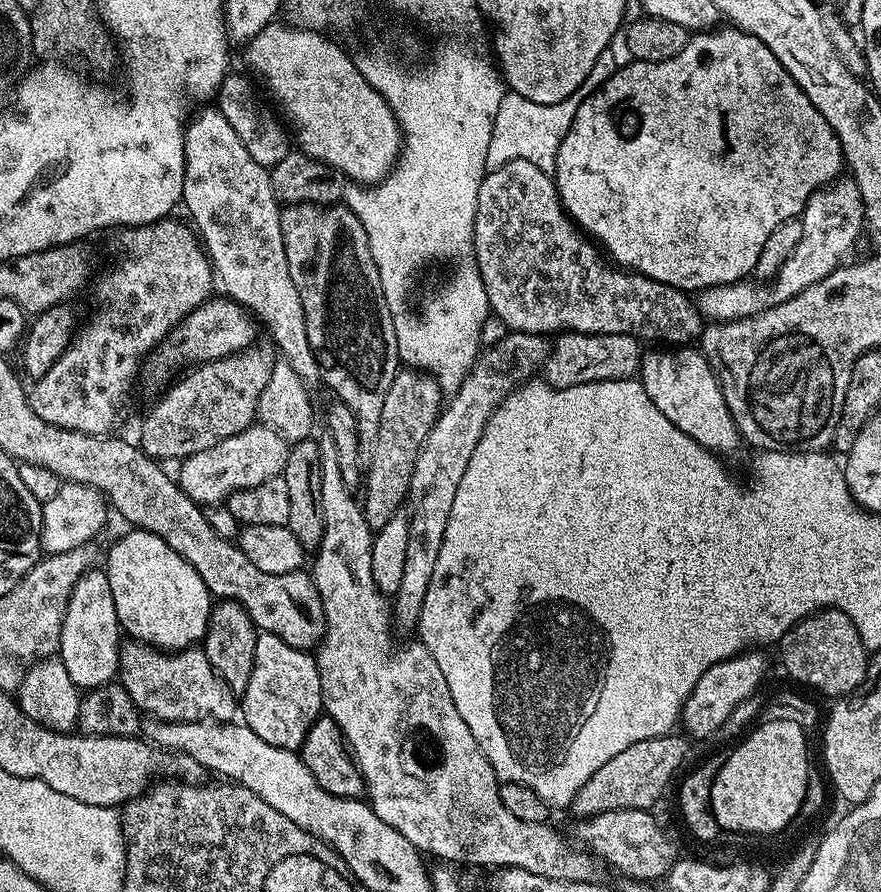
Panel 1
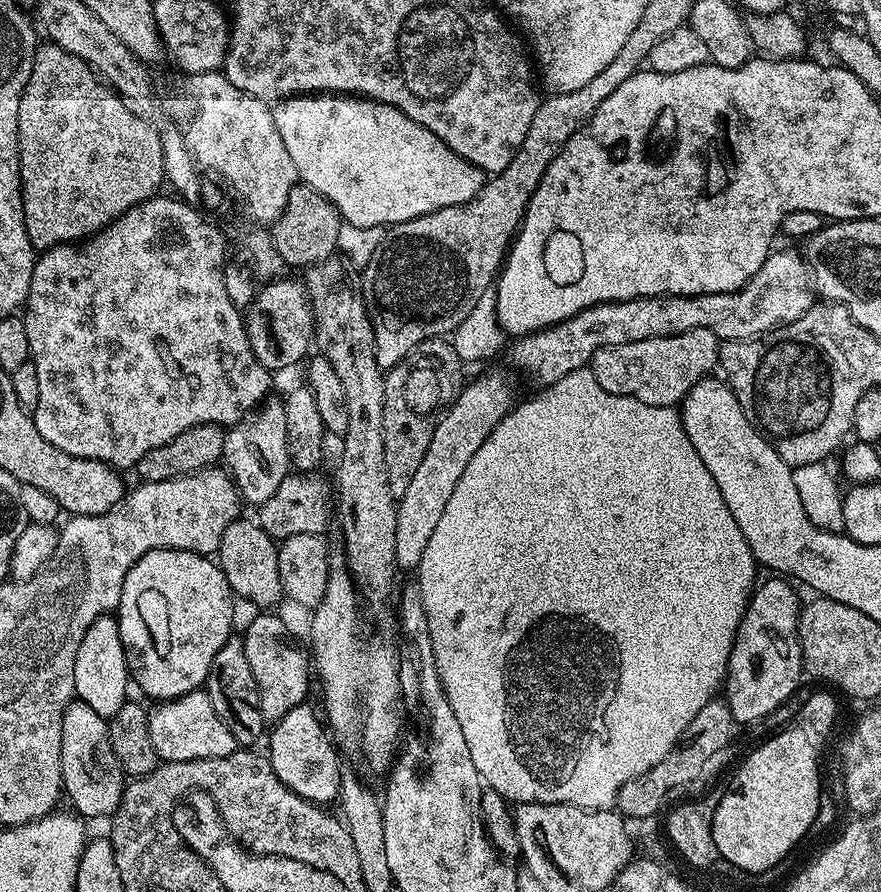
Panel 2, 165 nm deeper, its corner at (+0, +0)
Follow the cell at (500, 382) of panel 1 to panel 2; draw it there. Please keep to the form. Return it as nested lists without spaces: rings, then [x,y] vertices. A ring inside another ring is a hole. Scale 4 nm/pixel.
[[[773,250],[768,253],[766,262],[762,262],[762,270],[758,270],[758,274],[754,274],[754,278],[750,278],[750,282],[737,292],[702,294],[701,296],[647,296],[646,298],[599,304],[574,314],[574,318],[566,318],[549,328],[531,332],[529,336],[515,337],[511,341],[512,349],[510,349],[510,344],[507,352],[509,351],[508,356],[518,371],[525,372],[532,380],[537,380],[537,385],[547,386],[558,382],[558,378],[562,378],[574,370],[589,367],[592,363],[592,355],[603,348],[626,346],[626,342],[642,342],[646,338],[676,336],[679,332],[689,332],[691,328],[710,330],[721,342],[755,340],[756,337],[771,332],[773,328],[802,318],[802,314],[806,314],[812,309],[813,303],[814,289],[803,255],[799,251]]]

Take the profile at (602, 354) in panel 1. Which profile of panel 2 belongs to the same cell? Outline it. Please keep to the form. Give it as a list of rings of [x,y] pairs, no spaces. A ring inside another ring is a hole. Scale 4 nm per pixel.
[[[691,328],[676,336],[646,338],[642,342],[626,342],[626,346],[603,348],[592,355],[590,367],[598,386],[610,394],[638,398],[646,406],[676,408],[699,380],[717,371],[720,346],[721,341],[710,330]]]

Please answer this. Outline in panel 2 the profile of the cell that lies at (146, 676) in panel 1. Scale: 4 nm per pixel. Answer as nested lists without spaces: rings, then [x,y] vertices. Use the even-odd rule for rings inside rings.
[[[204,690],[187,692],[184,696],[157,703],[149,711],[148,725],[150,742],[154,742],[154,750],[164,762],[226,758],[238,750],[234,734],[222,726],[222,718],[218,718],[214,705]]]

